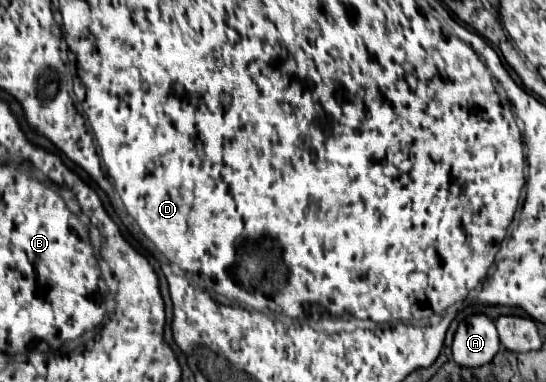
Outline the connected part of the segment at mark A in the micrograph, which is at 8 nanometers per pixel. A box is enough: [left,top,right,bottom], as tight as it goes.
[453,314,501,366]

